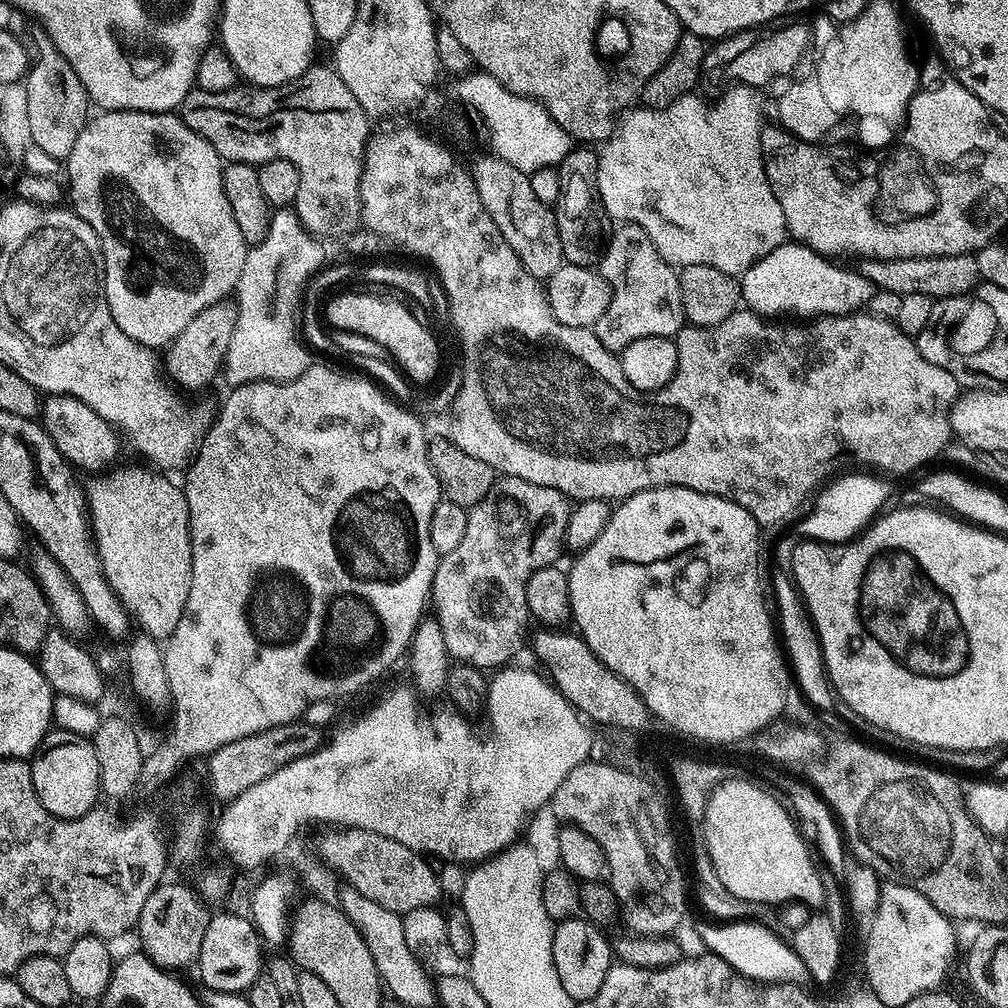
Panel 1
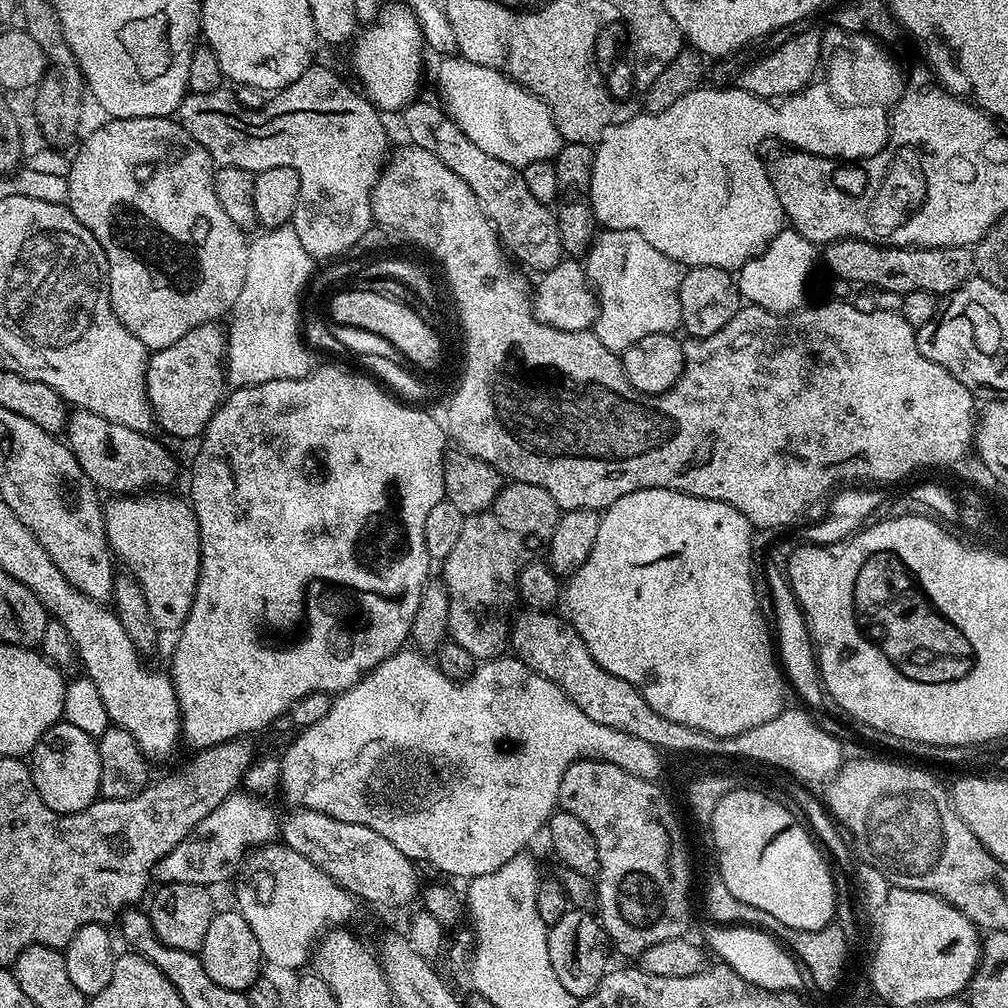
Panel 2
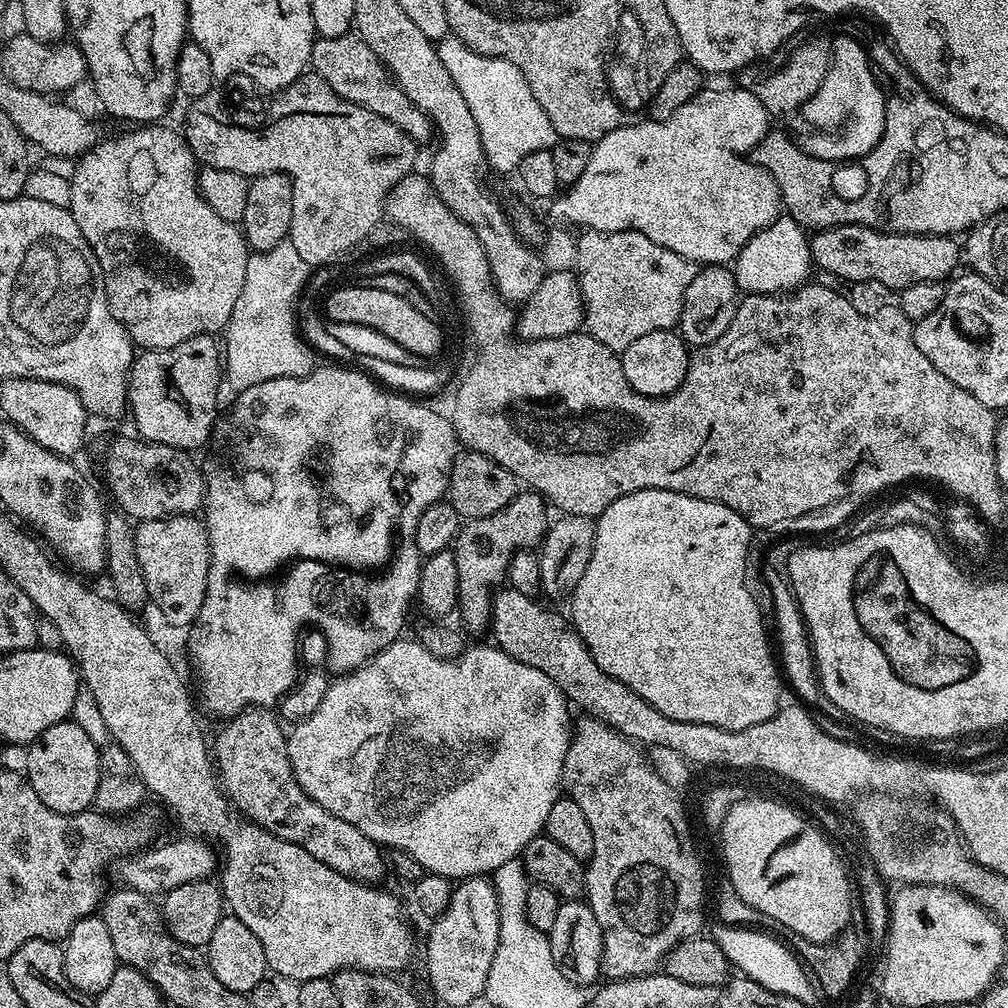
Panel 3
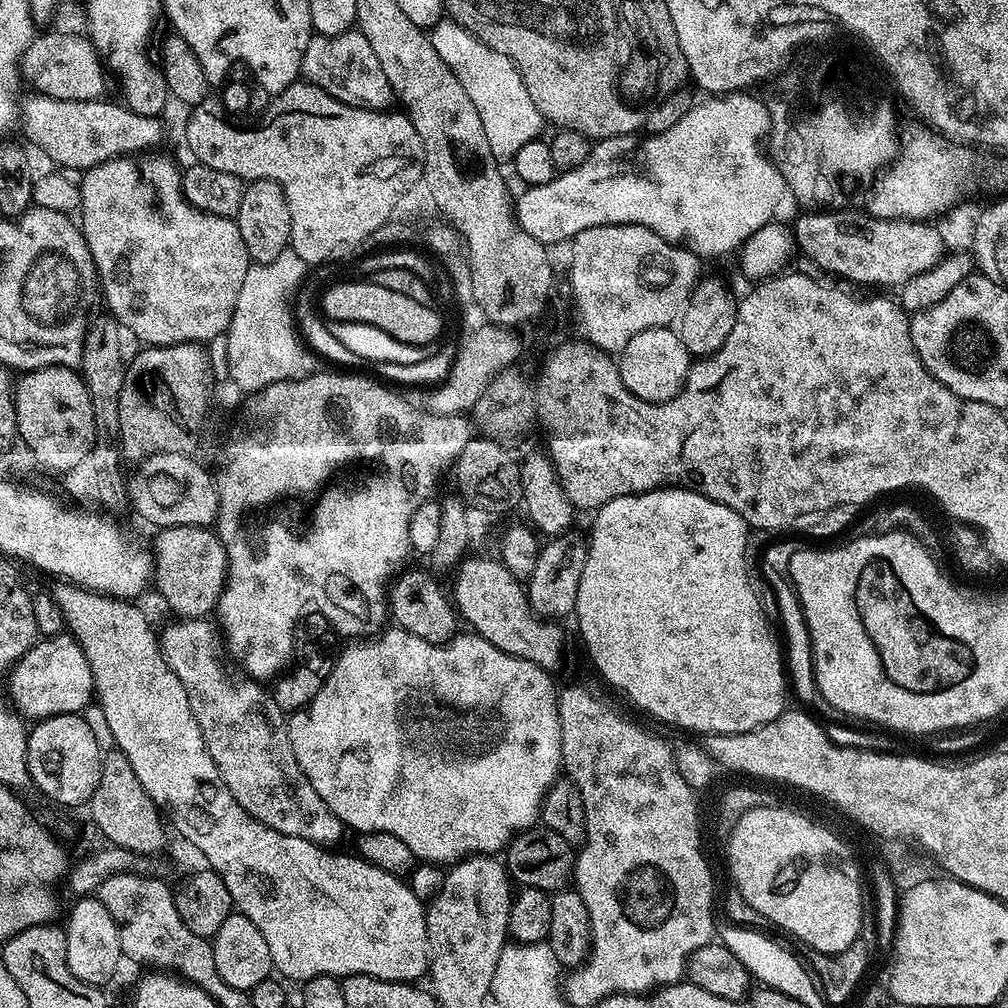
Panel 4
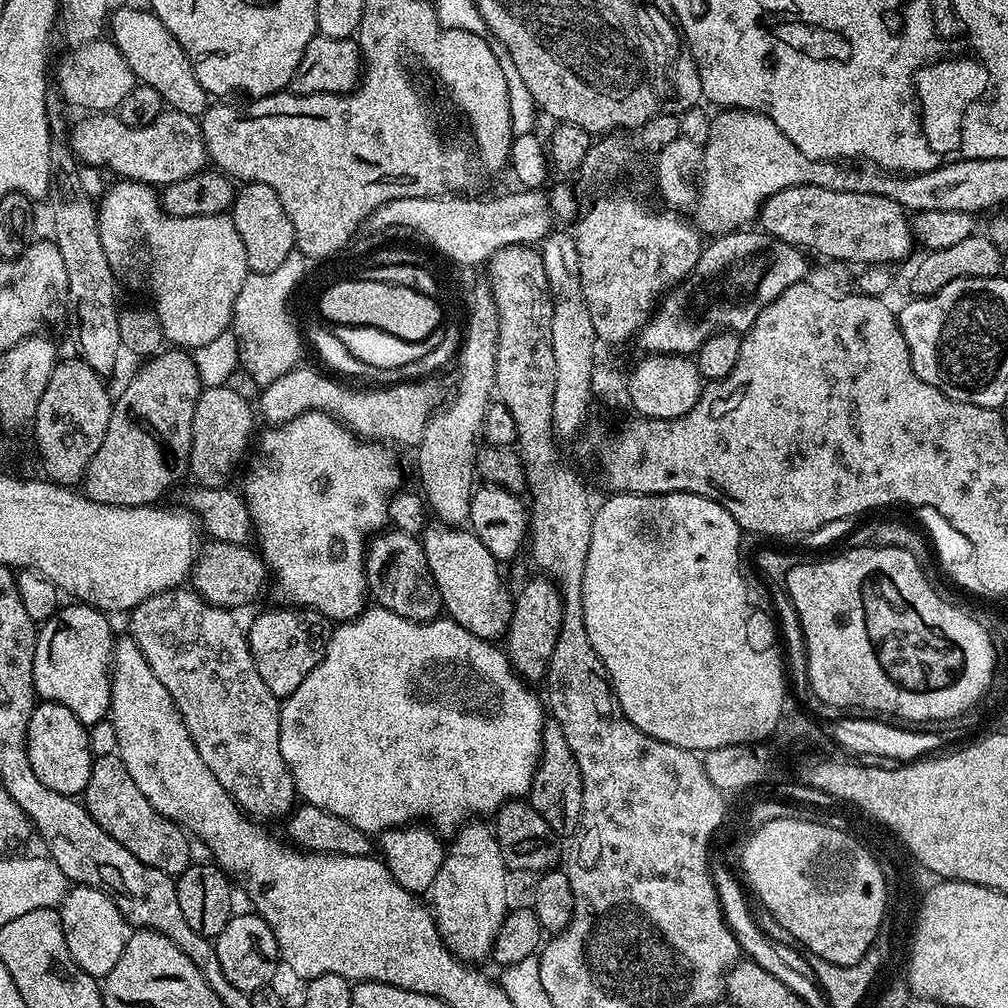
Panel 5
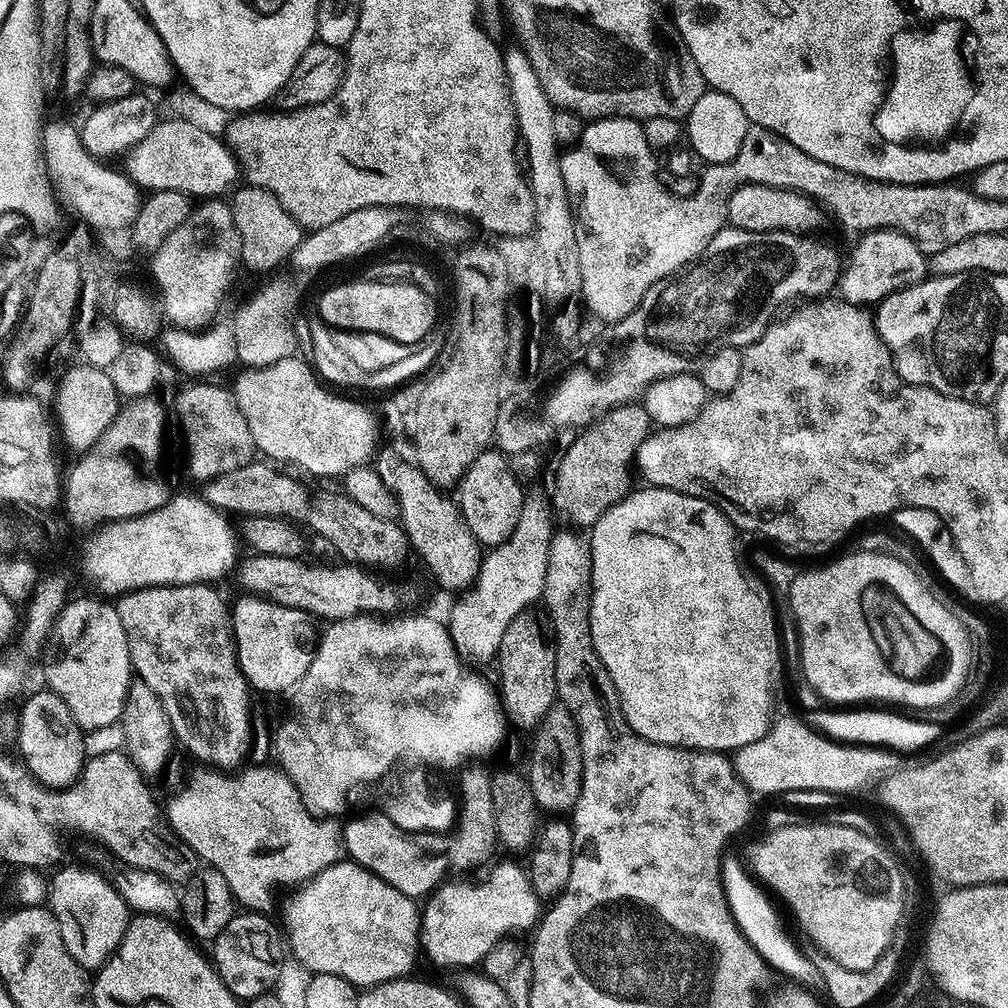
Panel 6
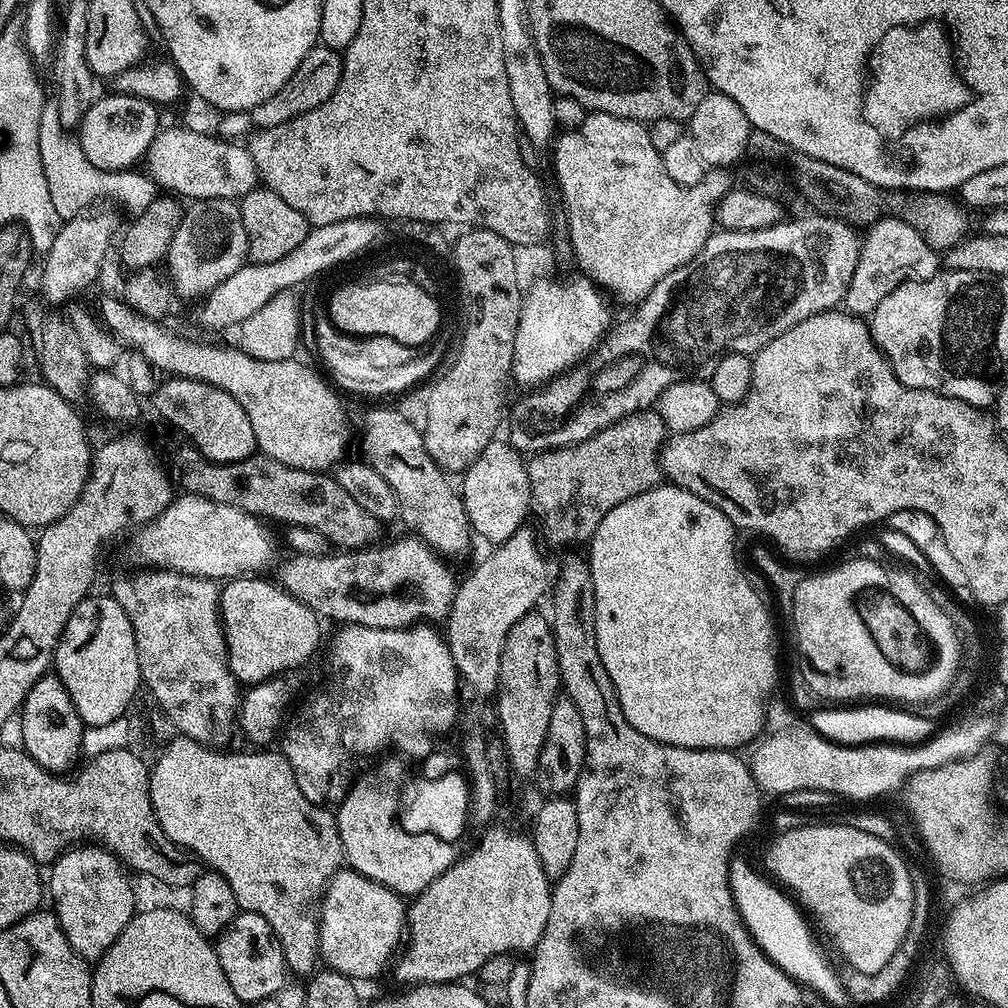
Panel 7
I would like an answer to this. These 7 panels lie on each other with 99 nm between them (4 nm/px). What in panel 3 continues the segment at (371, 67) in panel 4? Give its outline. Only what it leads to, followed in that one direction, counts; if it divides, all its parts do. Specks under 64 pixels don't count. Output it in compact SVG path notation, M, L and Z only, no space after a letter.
M349 34L338 38L326 38L325 36L317 38L312 44L310 68L315 75L322 78L322 82L326 82L326 86L330 86L330 90L334 90L334 94L338 94L346 102L357 104L378 114L383 120L390 121L394 126L398 126L398 130L402 130L410 139L416 141L417 145L424 146L428 139L433 139L434 125L431 118L422 110L418 110L418 106L414 106L410 98L406 98L404 91L390 79L390 73L384 67L384 62L376 57L374 50L370 50L370 46L366 46L366 42L359 36Z

